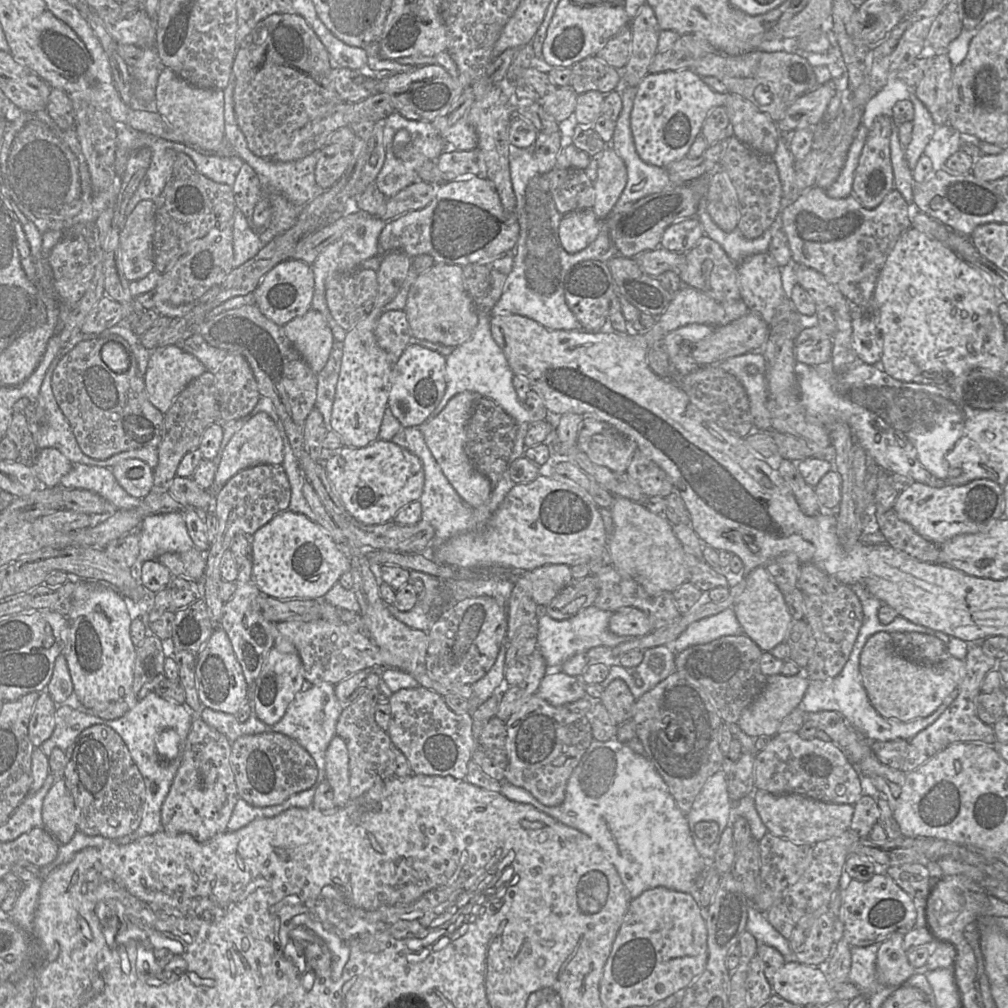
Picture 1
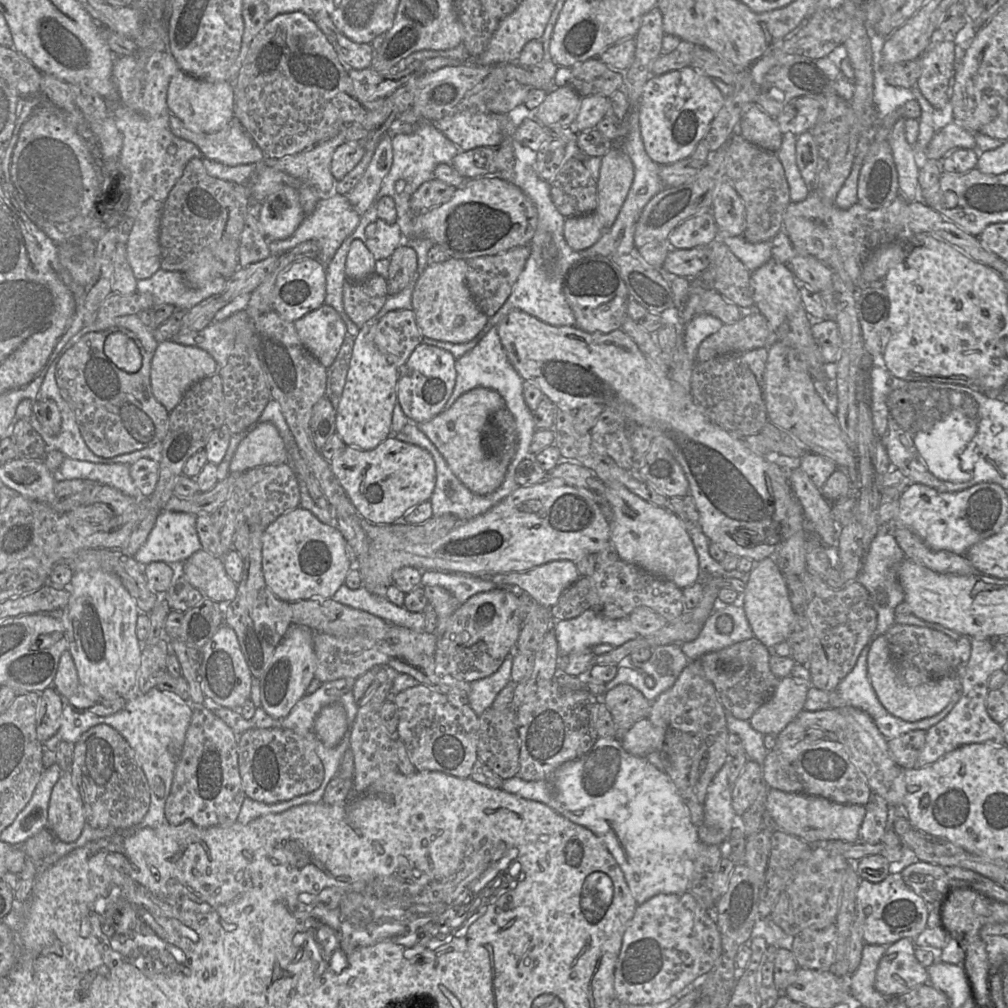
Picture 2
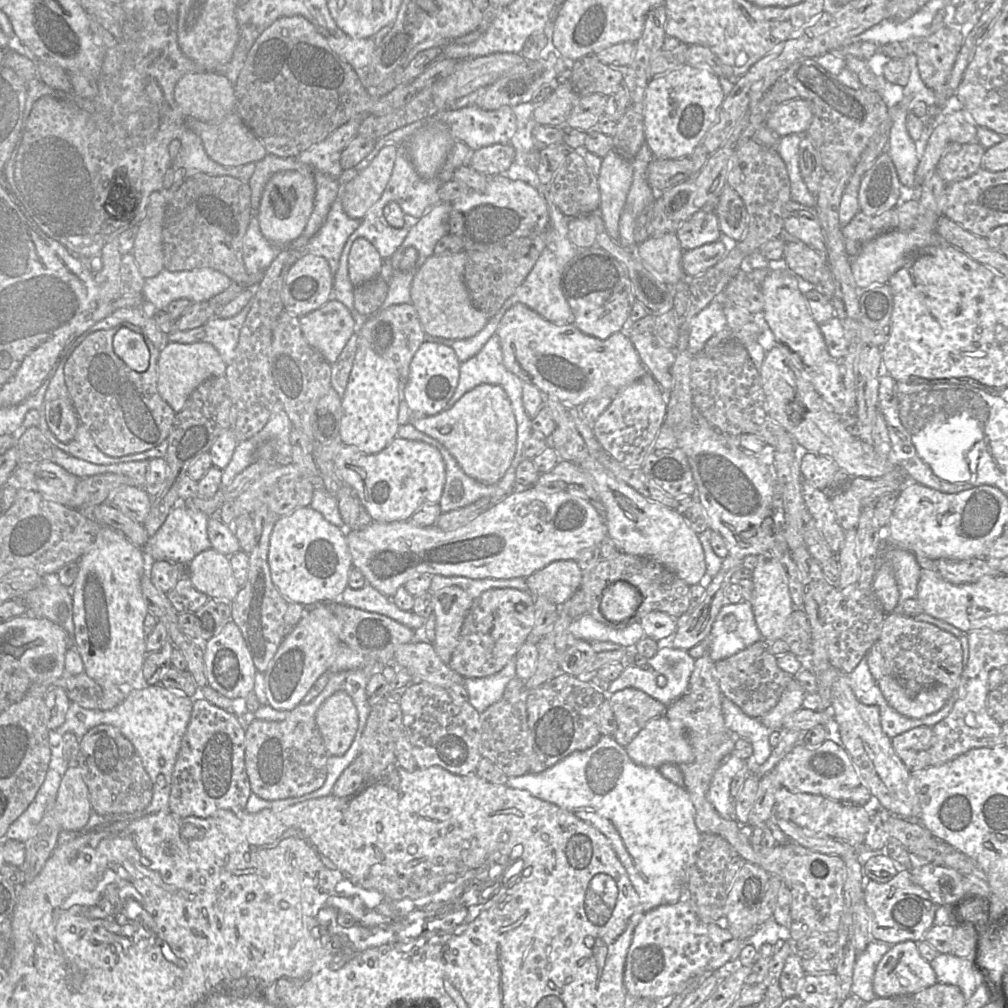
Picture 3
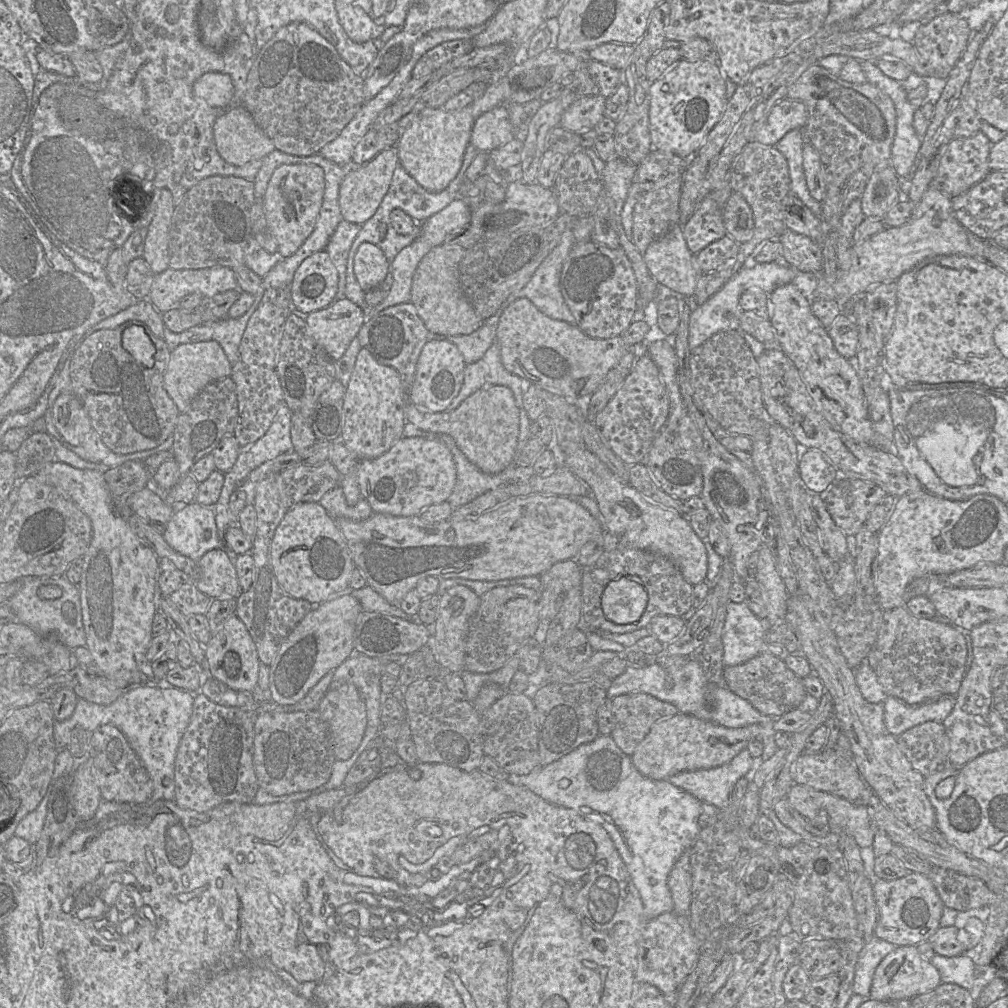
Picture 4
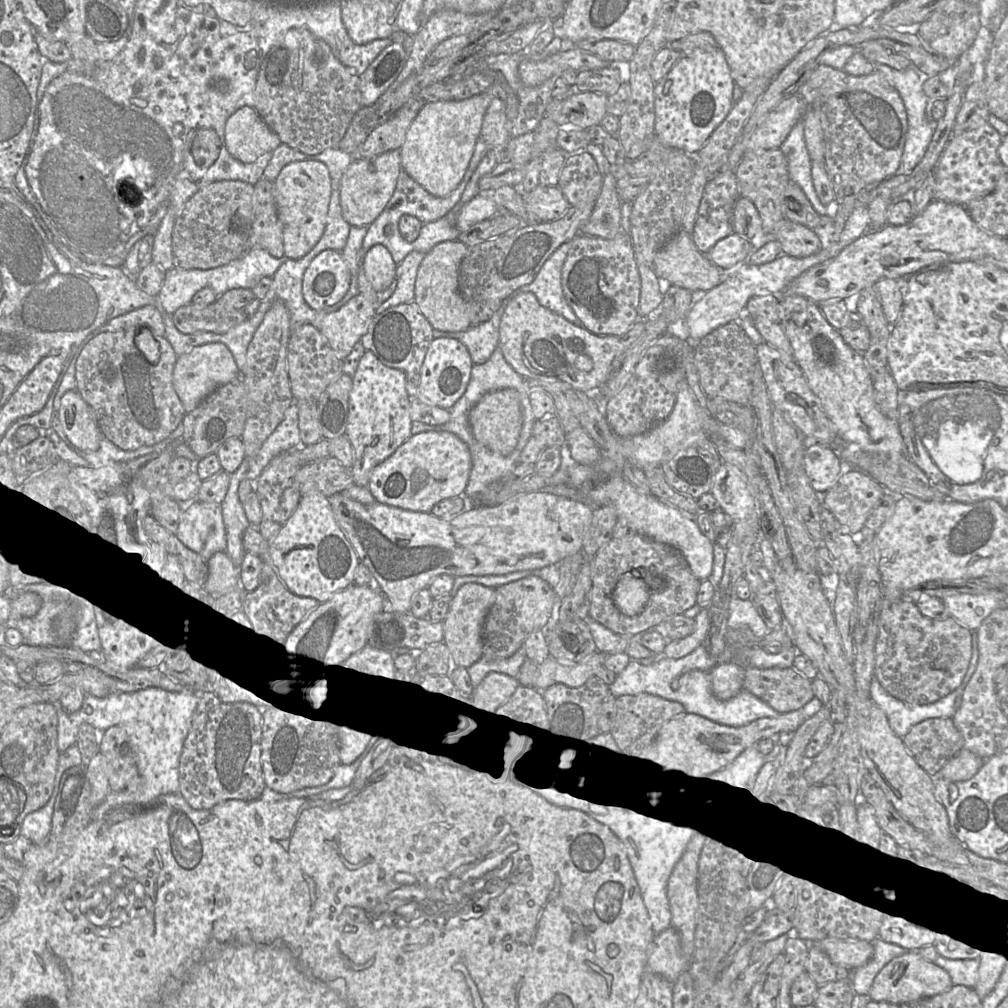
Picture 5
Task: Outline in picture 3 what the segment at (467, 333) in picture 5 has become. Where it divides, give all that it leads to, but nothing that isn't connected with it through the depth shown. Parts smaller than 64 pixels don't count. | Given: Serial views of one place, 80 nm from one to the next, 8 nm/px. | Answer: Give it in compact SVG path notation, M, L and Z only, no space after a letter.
M501 309L488 320L485 327L476 335L466 339L447 339L443 337L425 335L425 342L435 342L447 345L454 349L459 360L465 362L474 357L487 343L487 341L496 334L498 325L502 319L499 315Z

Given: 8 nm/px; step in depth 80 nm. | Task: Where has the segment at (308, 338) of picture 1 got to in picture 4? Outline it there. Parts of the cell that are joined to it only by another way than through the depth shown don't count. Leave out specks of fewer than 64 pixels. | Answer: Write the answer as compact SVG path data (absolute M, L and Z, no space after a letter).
M345 298L306 315L305 321L315 341L337 361L358 336L366 315L360 306Z

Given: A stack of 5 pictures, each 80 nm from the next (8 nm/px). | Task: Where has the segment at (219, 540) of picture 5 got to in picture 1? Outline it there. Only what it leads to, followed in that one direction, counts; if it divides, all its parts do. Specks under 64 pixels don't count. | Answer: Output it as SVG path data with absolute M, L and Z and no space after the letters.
M169 512L150 515L138 527L140 550L135 567L135 578L140 581L141 566L164 553L186 552L194 543L189 536L182 513Z

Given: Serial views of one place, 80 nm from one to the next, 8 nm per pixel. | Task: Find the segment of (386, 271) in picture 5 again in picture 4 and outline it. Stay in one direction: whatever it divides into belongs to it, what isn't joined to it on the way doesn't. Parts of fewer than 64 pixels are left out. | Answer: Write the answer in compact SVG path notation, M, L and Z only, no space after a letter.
M362 243L354 257L354 274L365 291L380 287L386 278L390 262L375 244Z

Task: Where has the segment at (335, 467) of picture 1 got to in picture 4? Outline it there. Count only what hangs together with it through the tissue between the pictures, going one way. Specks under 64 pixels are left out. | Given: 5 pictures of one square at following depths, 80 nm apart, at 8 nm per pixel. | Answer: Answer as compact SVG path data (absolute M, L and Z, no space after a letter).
M401 437L383 455L369 459L352 453L340 439L332 441L329 460L342 476L355 476L362 499L368 501L374 513L398 517L418 516L429 506L447 501L457 480L456 464L451 451L441 442L425 437Z

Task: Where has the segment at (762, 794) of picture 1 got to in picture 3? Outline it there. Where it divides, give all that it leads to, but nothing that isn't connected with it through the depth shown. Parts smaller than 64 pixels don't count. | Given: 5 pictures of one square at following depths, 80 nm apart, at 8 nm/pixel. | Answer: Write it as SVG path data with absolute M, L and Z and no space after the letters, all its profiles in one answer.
M781 787L775 793L774 816L789 820L803 830L815 834L840 838L853 846L865 846L864 841L870 824L870 813L863 806L842 803L825 796L791 792Z

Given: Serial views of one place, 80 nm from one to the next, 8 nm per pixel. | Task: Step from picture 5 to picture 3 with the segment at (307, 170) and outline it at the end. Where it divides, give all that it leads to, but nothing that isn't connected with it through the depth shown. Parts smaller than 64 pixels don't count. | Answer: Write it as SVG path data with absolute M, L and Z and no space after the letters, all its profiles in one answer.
M290 171L275 174L266 185L258 208L258 221L264 237L276 247L287 247L299 238L313 212L315 194L313 175Z

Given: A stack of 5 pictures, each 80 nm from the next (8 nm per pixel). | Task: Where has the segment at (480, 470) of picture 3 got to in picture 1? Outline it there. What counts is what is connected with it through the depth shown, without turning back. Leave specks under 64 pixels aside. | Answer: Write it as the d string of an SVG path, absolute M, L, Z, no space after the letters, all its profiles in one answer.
M464 391L459 393L448 402L438 416L417 426L450 484L462 500L472 507L479 507L487 502L494 489L490 480L475 469L465 451L466 426L474 404L479 398L481 396L475 392Z

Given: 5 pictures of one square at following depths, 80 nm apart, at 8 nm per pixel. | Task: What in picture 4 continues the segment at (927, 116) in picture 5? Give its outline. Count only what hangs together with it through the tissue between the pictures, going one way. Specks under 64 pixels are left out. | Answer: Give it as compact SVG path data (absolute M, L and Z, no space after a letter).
M858 60L866 82L877 86L894 103L896 110L896 131L891 148L891 163L901 179L910 179L916 170L922 139L913 127L915 109L907 99L908 90L900 81L889 78L868 60Z

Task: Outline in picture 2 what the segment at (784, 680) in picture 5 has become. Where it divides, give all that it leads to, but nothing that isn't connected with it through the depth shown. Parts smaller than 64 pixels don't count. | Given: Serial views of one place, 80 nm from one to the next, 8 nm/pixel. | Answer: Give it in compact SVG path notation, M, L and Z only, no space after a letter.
M752 637L706 653L697 660L706 679L715 687L723 708L737 719L749 720L755 711L772 697L780 682L780 678L770 670L771 655L771 649Z

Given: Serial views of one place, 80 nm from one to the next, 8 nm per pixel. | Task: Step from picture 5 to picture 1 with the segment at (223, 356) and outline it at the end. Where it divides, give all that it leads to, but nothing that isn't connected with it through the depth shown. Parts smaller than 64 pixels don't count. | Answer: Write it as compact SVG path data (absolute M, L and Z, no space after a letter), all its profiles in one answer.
M176 345L156 347L144 376L148 398L164 414L184 388L205 372L195 356Z

